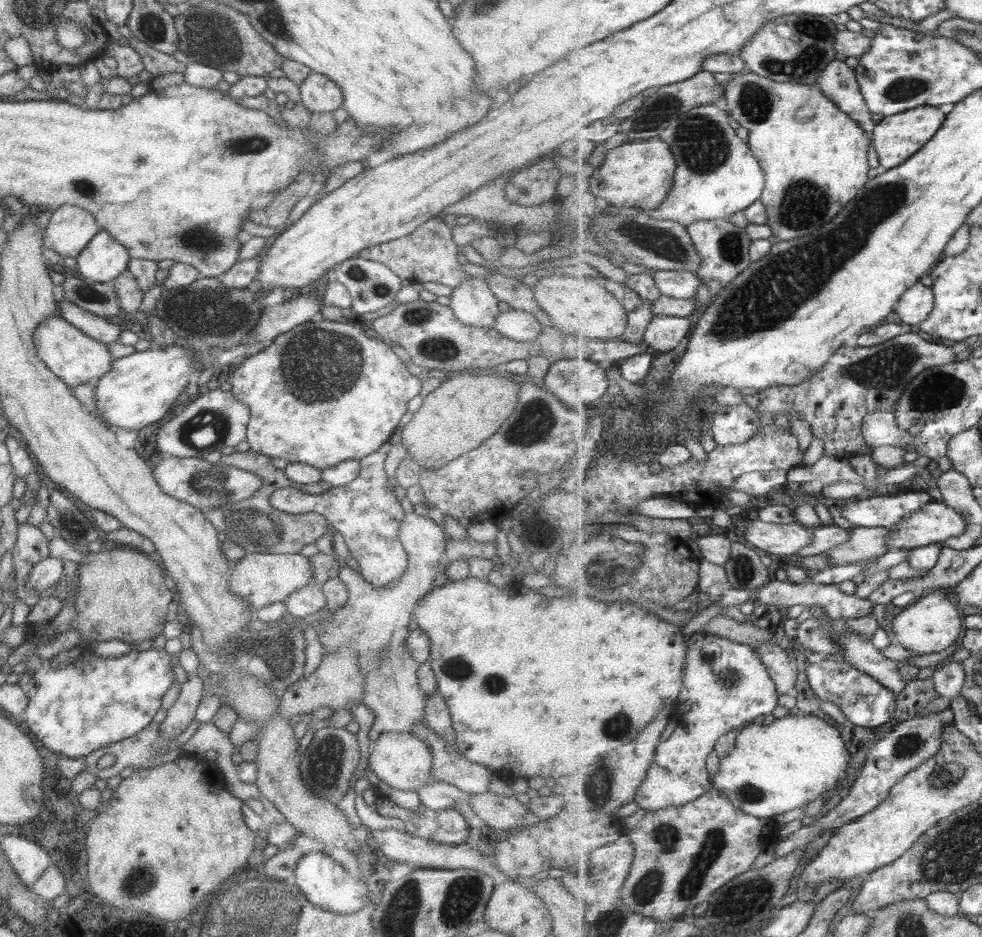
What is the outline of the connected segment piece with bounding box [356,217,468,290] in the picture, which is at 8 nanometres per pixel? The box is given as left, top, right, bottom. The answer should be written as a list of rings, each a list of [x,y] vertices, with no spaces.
[[[438,217],[423,222],[410,234],[401,238],[365,248],[356,257],[384,264],[383,266],[397,278],[407,280],[411,284],[421,285],[424,282],[434,282],[453,290],[468,278],[457,262],[457,253],[459,253],[459,248],[451,240],[450,228],[444,224],[441,217]]]

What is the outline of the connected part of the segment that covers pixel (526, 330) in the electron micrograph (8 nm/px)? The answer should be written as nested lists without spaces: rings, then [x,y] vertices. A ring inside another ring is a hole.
[[[511,308],[496,316],[492,328],[501,336],[521,343],[535,340],[535,337],[543,330],[533,315]]]

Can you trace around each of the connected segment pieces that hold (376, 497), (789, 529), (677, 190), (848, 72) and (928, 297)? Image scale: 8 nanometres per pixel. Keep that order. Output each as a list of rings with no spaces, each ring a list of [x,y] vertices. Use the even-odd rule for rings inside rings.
[[[388,442],[383,443],[375,452],[360,458],[357,476],[345,486],[330,486],[318,494],[303,494],[291,487],[278,488],[268,501],[273,509],[284,516],[320,514],[328,526],[343,537],[349,556],[356,559],[361,578],[378,588],[397,581],[406,567],[406,552],[397,538],[403,512],[395,498],[392,480],[383,471],[383,460],[389,447]]]
[[[757,517],[749,521],[749,525],[739,535],[735,535],[742,541],[747,540],[756,549],[763,550],[767,554],[789,556],[809,546],[813,542],[814,527],[804,526],[795,521],[793,524],[773,524],[763,522]]]
[[[722,104],[698,106],[689,112],[673,117],[659,136],[668,142],[677,159],[673,188],[661,208],[648,212],[649,217],[659,221],[671,220],[685,227],[700,221],[728,219],[736,212],[745,211],[760,201],[766,187],[766,174],[761,162],[753,156],[747,141],[743,142],[729,123],[733,118]]]
[[[832,60],[820,74],[817,86],[865,129],[871,141],[874,139],[877,122],[873,120],[873,113],[861,92],[856,69],[843,60]]]
[[[923,283],[913,286],[905,292],[896,305],[896,313],[901,316],[905,324],[922,324],[931,316],[936,308],[936,294],[934,290]]]

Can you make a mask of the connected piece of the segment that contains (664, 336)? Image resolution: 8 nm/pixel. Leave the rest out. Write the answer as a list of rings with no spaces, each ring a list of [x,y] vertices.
[[[657,315],[649,323],[644,342],[649,350],[664,355],[671,355],[691,332],[691,320],[687,317]]]

